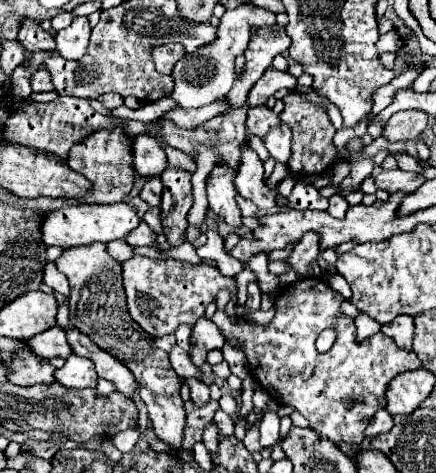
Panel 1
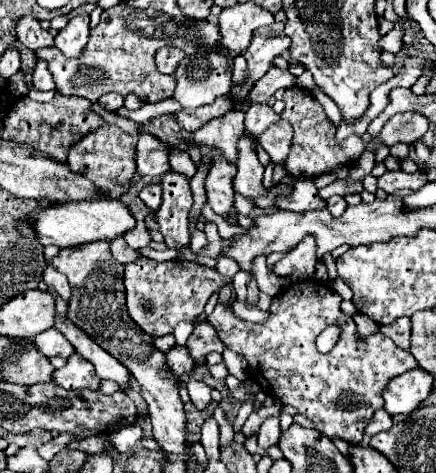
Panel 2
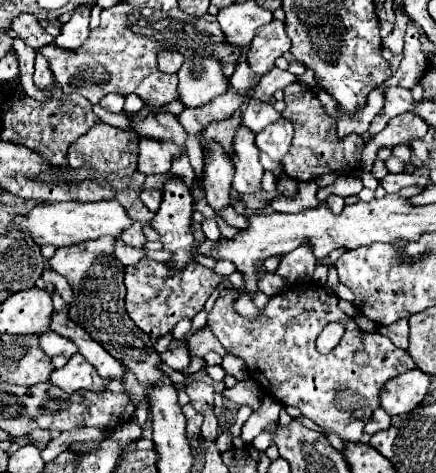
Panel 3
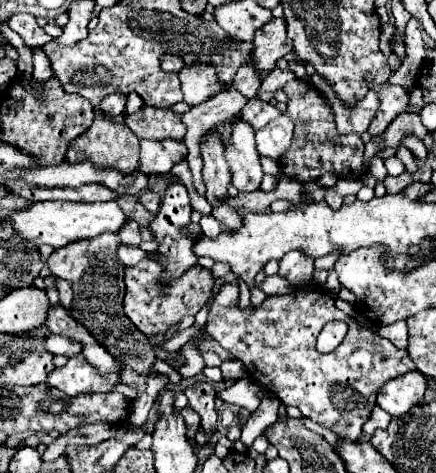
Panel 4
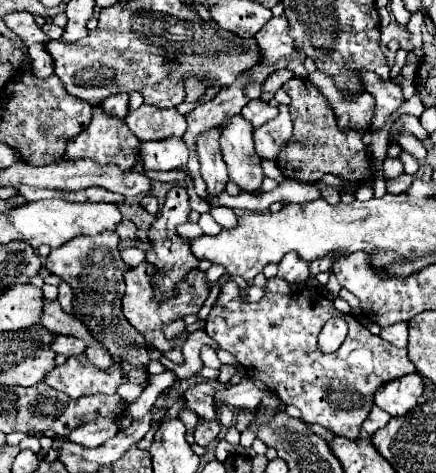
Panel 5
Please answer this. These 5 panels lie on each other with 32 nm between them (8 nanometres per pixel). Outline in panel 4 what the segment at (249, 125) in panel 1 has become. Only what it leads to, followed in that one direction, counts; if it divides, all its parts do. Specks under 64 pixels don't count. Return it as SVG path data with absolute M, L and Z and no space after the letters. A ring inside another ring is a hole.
M256 98L256 100L248 100L248 104L240 112L240 118L248 122L254 130L260 130L264 128L264 124L272 120L272 112L278 112L278 108Z

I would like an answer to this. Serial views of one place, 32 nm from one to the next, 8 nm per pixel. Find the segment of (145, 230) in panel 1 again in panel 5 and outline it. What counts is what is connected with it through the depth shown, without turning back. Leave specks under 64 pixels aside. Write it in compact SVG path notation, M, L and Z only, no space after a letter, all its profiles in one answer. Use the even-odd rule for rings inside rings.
M124 218L122 222L120 222L120 226L116 226L116 230L114 230L118 236L120 236L120 240L136 240L136 226L134 226L134 222L132 220L128 220L128 218Z

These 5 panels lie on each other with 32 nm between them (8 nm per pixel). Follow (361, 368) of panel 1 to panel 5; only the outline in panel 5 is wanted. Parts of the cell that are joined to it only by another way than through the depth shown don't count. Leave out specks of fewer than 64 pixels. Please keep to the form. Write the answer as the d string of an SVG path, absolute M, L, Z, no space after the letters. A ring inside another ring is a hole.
M226 282L222 286L222 292L212 308L212 312L206 318L206 334L216 340L216 344L222 350L228 350L230 354L236 356L236 360L246 368L250 378L262 380L270 392L274 392L284 404L292 404L302 412L302 420L306 424L320 424L328 430L332 430L338 436L356 440L362 422L368 418L372 406L374 406L374 392L396 378L402 378L406 374L414 372L414 364L408 358L406 348L396 348L394 344L382 340L380 336L370 334L354 316L350 314L340 314L336 310L326 310L326 304L332 304L326 300L322 294L306 298L300 292L282 296L282 294L272 294L264 292L264 298L260 302L246 302L238 288L236 282ZM332 316L344 316L348 322L348 336L346 342L332 354L324 354L318 348L318 334L326 320Z

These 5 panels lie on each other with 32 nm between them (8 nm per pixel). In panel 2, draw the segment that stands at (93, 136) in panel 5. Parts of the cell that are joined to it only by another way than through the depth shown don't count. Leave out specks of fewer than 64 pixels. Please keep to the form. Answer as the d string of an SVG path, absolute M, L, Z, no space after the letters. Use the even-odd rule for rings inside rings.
M98 126L72 144L68 152L68 165L71 171L92 180L108 200L118 200L128 188L116 188L116 180L128 180L128 176L134 176L136 172L136 142L138 134L126 134L116 126Z

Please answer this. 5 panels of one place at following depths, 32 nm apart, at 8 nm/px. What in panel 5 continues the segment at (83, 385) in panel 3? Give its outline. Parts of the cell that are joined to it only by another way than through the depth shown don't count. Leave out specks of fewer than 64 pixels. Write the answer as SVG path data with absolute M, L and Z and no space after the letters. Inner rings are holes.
M80 354L68 358L62 366L56 366L44 376L44 384L54 390L66 392L70 398L90 396L90 394L114 394L116 388L126 380L122 366L116 370L100 370L90 360Z

